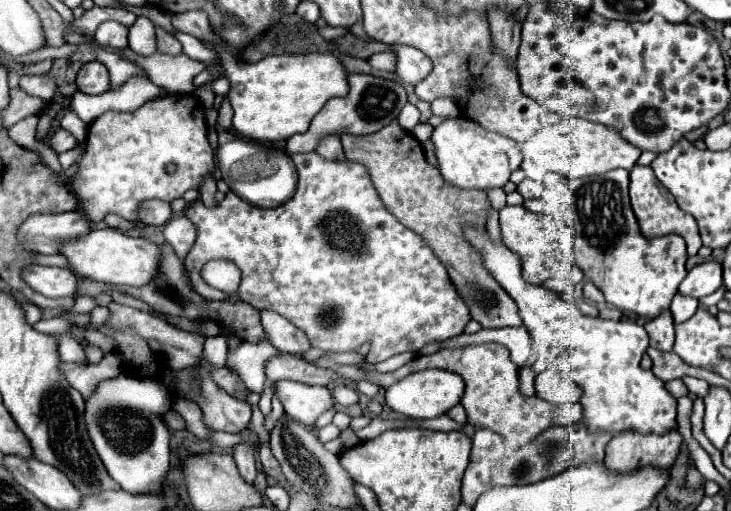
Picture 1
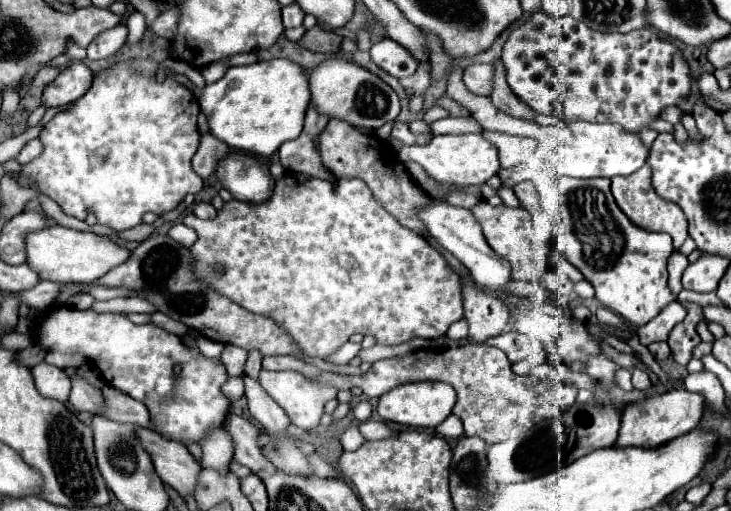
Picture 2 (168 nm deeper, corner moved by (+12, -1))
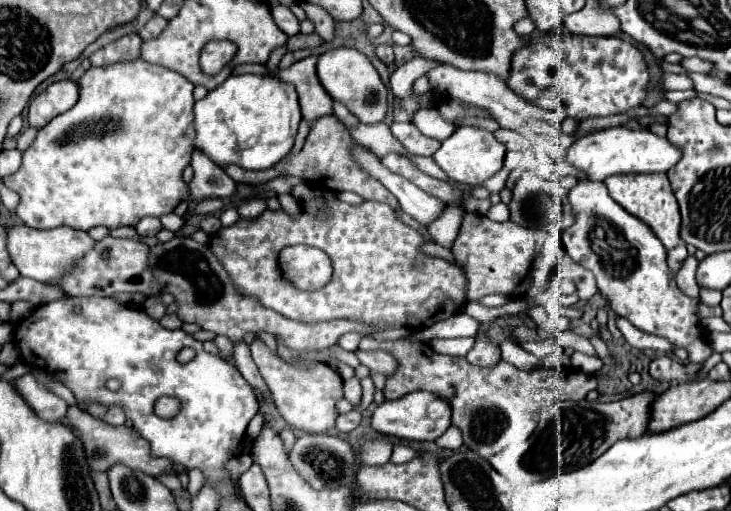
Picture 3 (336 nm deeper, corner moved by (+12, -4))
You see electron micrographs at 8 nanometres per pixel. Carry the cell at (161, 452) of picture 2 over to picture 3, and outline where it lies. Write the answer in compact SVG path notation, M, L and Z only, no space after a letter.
M68 407L66 413L66 421L72 429L78 429L78 437L84 441L84 449L86 449L86 457L88 457L88 465L94 471L106 471L108 467L112 467L114 463L124 463L130 469L140 469L142 473L148 473L152 477L160 477L160 475L168 475L172 473L172 461L168 457L154 457L150 451L150 445L144 437L140 437L140 433L136 433L134 427L130 425L108 425L96 417L92 417L90 413L74 407Z

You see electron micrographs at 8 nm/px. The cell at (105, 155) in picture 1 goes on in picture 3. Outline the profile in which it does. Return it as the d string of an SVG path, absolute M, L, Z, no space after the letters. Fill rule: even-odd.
M144 59L118 61L118 63L112 63L112 65L104 65L104 67L90 67L80 77L78 83L80 83L80 89L82 89L80 91L80 101L70 111L54 117L48 125L44 125L38 131L36 141L24 151L24 159L22 159L20 169L14 175L2 179L8 189L12 189L12 191L16 191L20 195L20 203L16 207L16 215L28 227L36 227L36 229L52 229L52 227L66 225L66 227L72 227L72 229L88 231L90 227L96 227L96 225L104 225L108 229L136 227L136 223L146 215L162 217L166 213L172 213L180 201L186 201L190 197L190 189L188 189L188 183L182 179L182 171L190 163L190 157L192 157L192 151L194 151L194 139L192 139L194 137L194 113L192 113L192 107L194 107L194 97L192 97L194 85L188 79L184 79L180 73L170 71L170 69L162 67L162 65L146 63ZM68 133L82 133L82 135L76 135L76 137L68 139ZM96 133L100 133L100 135L96 135Z

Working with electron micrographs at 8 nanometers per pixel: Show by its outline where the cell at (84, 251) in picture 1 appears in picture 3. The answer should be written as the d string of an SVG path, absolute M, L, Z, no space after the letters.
M28 225L8 227L8 253L18 267L22 277L30 277L42 283L52 283L70 273L84 253L92 251L96 241L86 231L76 231L70 227L54 229L32 229Z

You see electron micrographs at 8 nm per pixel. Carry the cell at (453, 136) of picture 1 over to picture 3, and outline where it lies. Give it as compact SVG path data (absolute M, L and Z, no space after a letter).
M458 127L448 139L442 141L440 149L432 155L436 165L452 179L458 183L468 183L468 185L480 185L488 177L492 177L496 171L502 169L504 161L504 145L494 139L490 131L478 129L478 127Z

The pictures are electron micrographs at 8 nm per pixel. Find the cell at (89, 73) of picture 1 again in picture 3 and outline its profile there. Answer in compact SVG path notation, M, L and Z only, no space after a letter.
M58 81L52 83L46 91L42 91L28 109L28 123L32 127L44 127L50 119L54 119L56 115L72 109L78 103L78 95L80 93L80 85L78 81Z

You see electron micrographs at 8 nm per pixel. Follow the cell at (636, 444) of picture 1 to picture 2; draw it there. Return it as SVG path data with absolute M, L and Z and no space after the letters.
M670 390L664 394L656 394L638 402L632 402L624 408L622 414L622 426L620 426L620 438L618 446L628 446L628 444L638 444L638 446L660 446L672 438L678 438L686 434L688 430L696 428L702 414L706 410L704 396L688 390Z

